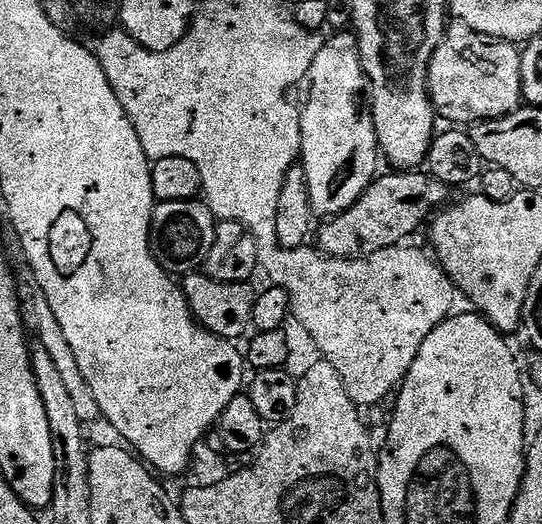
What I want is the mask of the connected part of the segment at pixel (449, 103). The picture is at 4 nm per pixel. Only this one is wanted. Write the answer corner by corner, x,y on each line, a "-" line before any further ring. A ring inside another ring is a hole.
454,21
429,65
429,88
436,113
449,124
476,124
489,118
503,118
518,109
523,102
521,56
522,51
514,43
489,38

